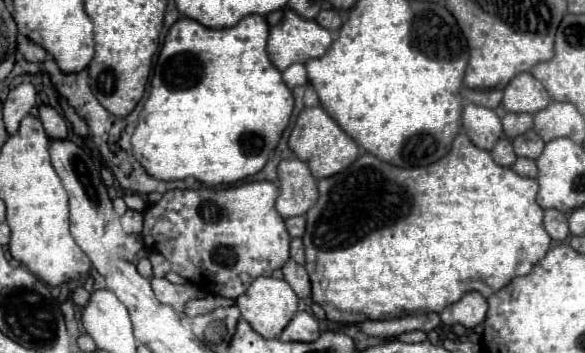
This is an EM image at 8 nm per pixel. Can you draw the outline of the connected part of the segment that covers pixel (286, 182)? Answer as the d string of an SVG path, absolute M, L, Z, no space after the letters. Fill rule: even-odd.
M287 158L279 162L277 172L279 172L279 190L281 190L275 204L277 212L283 218L307 214L307 210L319 198L317 180L313 178L307 162L297 158Z

